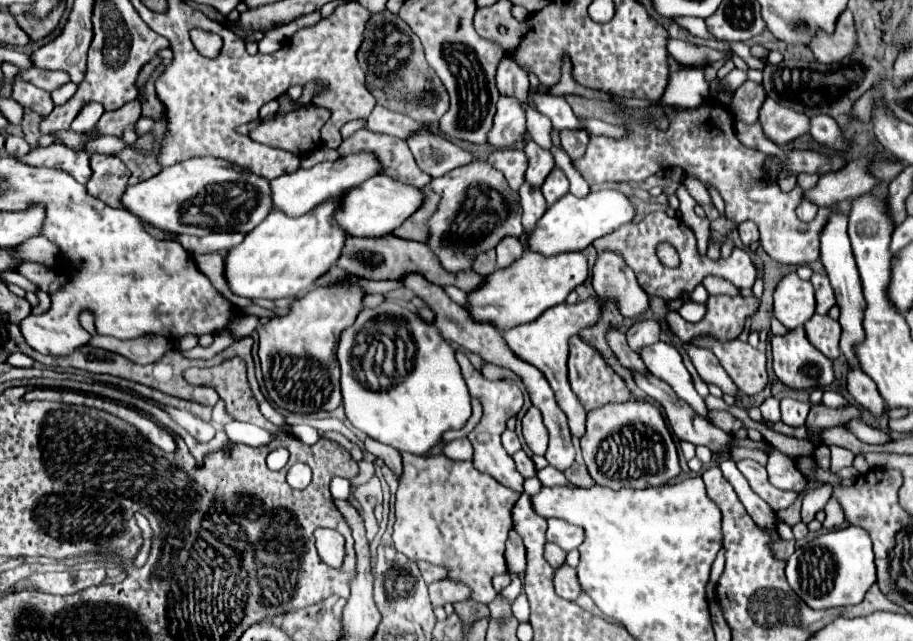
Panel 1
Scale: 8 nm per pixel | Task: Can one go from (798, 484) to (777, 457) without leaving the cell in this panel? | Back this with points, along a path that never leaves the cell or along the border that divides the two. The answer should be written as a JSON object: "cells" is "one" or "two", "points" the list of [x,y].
{"cells":"one","points":[[791,469]]}

